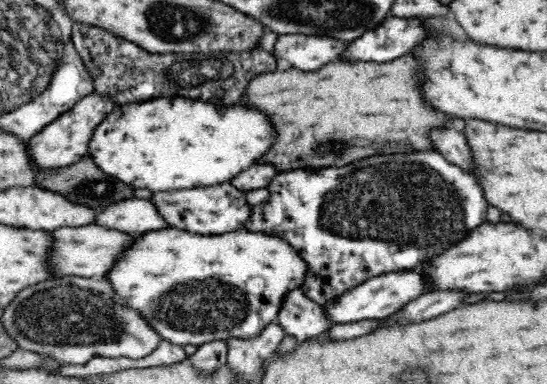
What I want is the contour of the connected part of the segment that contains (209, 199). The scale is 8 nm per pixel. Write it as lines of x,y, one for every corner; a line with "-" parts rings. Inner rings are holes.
231,183
207,187
207,189
185,189
185,191
169,191
169,193
155,193
157,209
163,213
173,227
193,231
193,233
205,233
205,235
225,235
225,233
237,233
247,231
251,207
245,199
245,191
239,191

